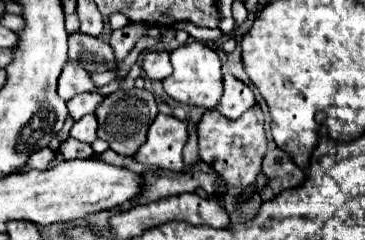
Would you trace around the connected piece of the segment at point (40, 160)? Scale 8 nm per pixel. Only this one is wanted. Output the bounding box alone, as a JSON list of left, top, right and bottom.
[20,148,54,172]

